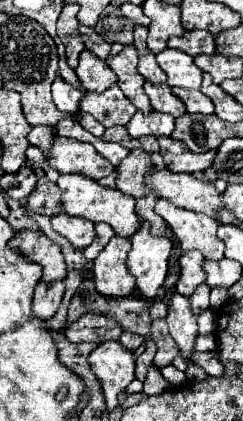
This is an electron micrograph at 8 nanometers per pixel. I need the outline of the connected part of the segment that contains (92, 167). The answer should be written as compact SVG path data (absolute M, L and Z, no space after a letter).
M65 137L55 139L51 155L53 159L49 159L49 165L59 173L81 173L95 181L107 177L115 169L105 157L95 151L93 145Z

